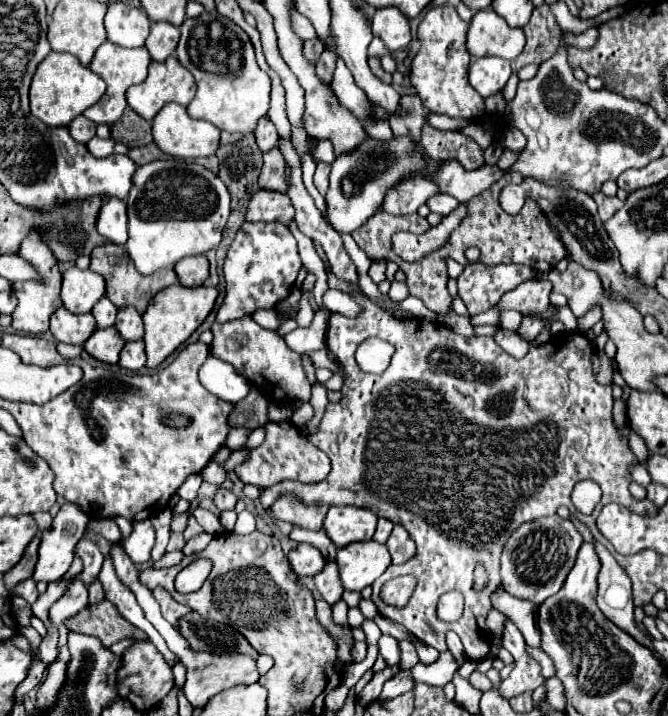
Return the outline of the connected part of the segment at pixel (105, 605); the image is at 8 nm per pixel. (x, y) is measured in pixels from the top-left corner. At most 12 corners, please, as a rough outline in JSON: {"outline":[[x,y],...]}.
{"outline":[[109,601],[69,617],[65,627],[105,647],[125,637],[147,639]]}

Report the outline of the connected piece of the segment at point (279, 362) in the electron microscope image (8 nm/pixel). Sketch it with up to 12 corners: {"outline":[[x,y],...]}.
{"outline":[[251,315],[213,323],[211,353],[276,401],[309,401],[299,353]]}

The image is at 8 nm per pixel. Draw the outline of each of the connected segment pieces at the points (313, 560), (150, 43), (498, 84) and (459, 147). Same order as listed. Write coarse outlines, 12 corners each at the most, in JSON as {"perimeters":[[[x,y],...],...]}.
{"perimeters":[[[299,543],[289,551],[297,577],[313,577],[325,559],[317,547]],[[167,21],[151,23],[145,47],[155,61],[173,55],[179,29]],[[479,57],[469,65],[469,83],[489,97],[511,75],[509,61]],[[425,123],[427,163],[457,159],[465,169],[483,165],[481,147],[461,131]]]}

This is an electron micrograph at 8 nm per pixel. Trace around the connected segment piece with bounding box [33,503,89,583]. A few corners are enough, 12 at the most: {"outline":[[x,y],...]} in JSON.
{"outline":[[65,503],[41,535],[35,581],[61,579],[89,517]]}

